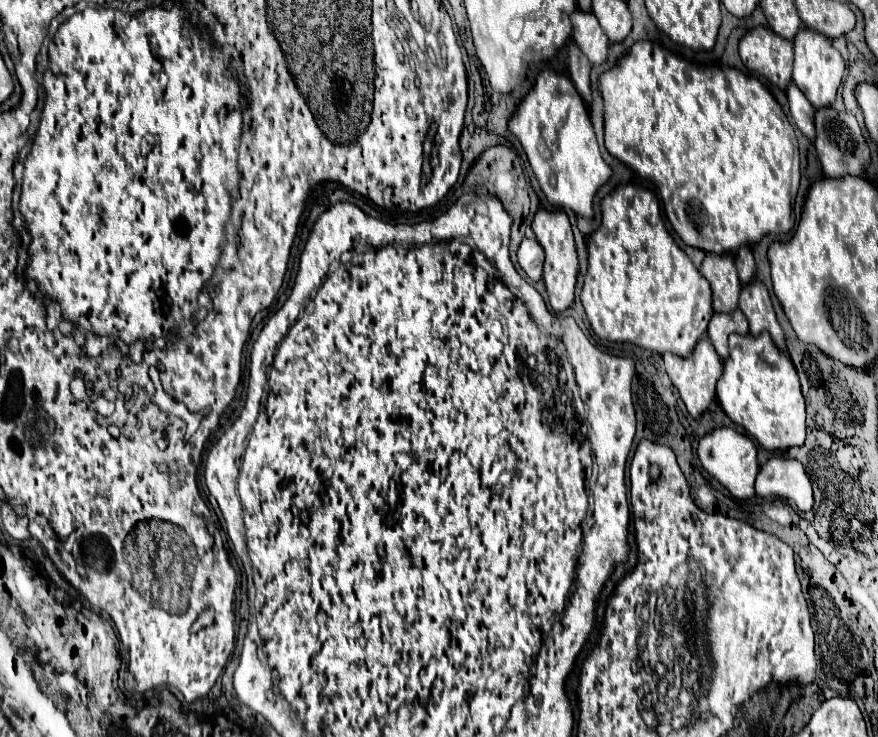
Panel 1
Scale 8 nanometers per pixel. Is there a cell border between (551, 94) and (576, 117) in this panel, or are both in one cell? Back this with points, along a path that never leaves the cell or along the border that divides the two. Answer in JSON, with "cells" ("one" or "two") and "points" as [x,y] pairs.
{"cells":"one","points":[[574,105]]}

